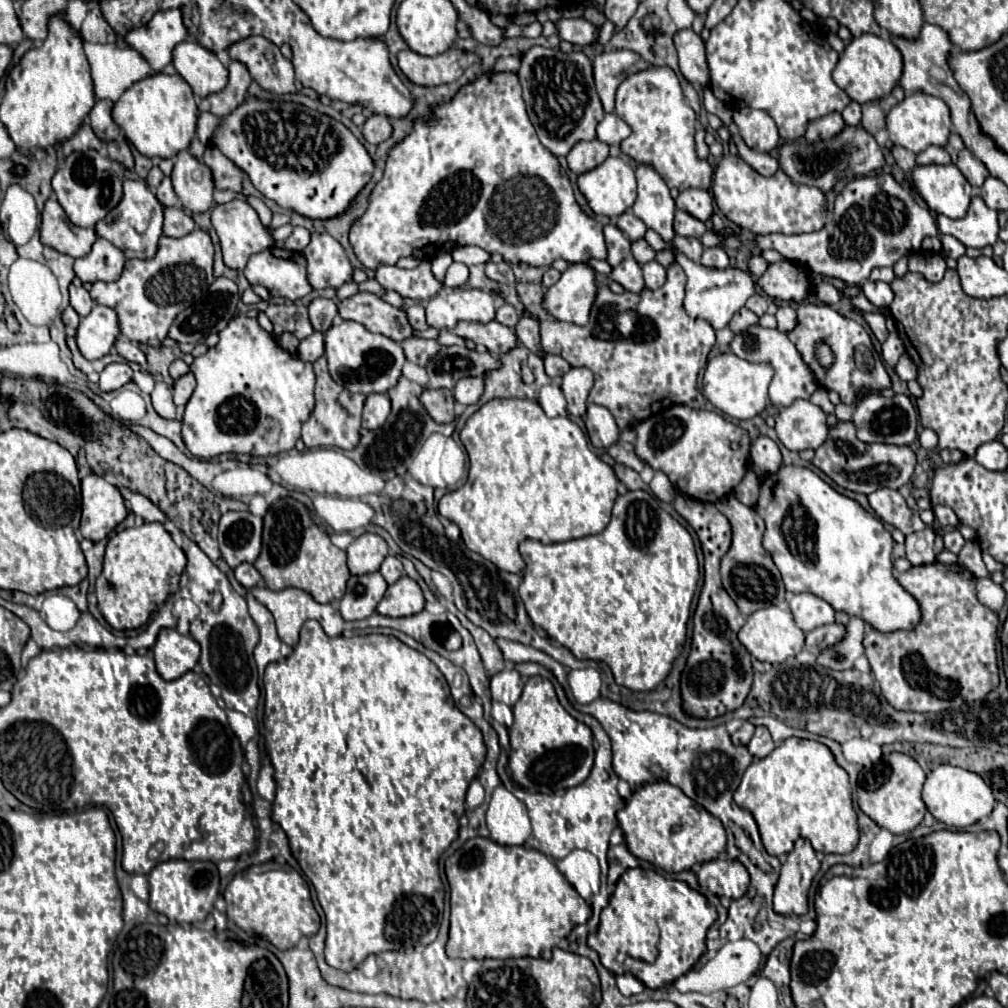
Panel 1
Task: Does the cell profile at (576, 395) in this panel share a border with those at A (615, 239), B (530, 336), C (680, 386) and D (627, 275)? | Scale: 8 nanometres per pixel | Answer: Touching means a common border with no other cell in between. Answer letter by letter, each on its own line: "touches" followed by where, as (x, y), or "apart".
A: apart
B: apart
C: touches (593, 378)
D: apart

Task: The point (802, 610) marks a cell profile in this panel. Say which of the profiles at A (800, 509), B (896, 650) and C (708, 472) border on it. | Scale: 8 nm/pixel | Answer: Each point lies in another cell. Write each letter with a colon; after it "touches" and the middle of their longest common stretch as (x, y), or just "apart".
A: touches (820, 598)
B: apart
C: apart

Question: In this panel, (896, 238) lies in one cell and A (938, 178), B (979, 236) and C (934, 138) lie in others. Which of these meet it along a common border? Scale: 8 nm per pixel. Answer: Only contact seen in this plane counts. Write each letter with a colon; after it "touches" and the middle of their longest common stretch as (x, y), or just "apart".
A: touches (922, 201)
B: touches (937, 227)
C: apart

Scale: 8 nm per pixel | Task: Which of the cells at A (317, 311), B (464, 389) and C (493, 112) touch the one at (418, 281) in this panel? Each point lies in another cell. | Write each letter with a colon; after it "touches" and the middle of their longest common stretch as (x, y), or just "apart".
A: apart
B: apart
C: touches (385, 263)

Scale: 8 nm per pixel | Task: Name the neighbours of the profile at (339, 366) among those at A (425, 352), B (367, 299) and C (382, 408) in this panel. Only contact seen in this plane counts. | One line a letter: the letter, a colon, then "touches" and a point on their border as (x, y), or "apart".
A: touches (403, 351)
B: touches (369, 330)
C: touches (376, 392)

